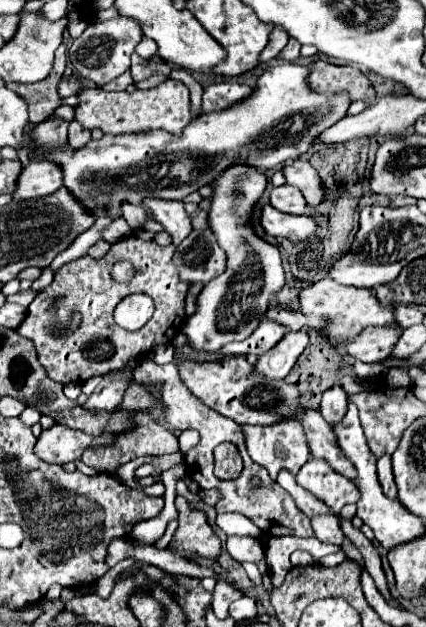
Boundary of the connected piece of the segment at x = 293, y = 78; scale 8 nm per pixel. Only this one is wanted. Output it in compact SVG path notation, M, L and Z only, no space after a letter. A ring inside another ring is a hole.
M283 63L271 67L257 79L257 89L253 89L253 93L245 97L245 101L239 101L237 105L231 105L229 109L221 109L217 113L201 113L193 117L181 135L165 133L165 129L153 129L149 133L133 133L133 135L103 135L101 139L91 139L89 145L81 149L73 149L67 143L49 153L39 153L39 157L49 159L61 167L63 187L67 187L69 193L77 195L81 207L85 207L87 213L91 213L93 217L111 215L113 219L117 219L121 217L121 203L127 201L133 205L141 205L145 197L157 197L163 201L183 201L189 193L205 185L213 185L213 181L225 169L229 169L229 165L239 163L267 171L279 167L279 163L285 163L287 159L297 159L313 145L313 137L319 137L329 125L335 125L341 117L347 115L347 107L351 105L349 95L311 91L307 81L309 73L311 69L307 65L297 65L297 63ZM295 115L301 115L305 119L305 125L299 133L289 133L287 129L283 131L275 129L285 121L293 119Z

